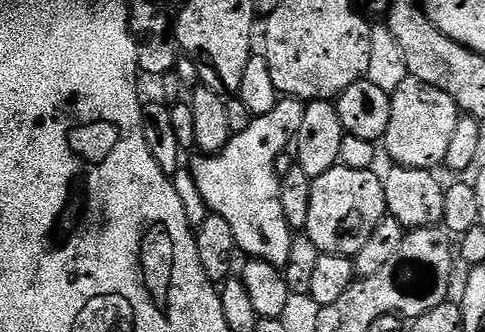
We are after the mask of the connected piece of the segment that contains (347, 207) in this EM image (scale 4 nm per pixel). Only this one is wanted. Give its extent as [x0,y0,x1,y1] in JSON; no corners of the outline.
[304,165,388,257]

